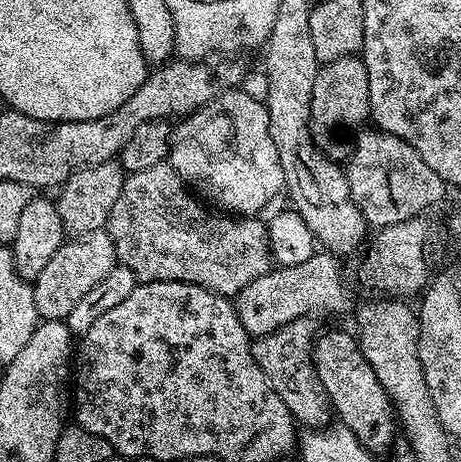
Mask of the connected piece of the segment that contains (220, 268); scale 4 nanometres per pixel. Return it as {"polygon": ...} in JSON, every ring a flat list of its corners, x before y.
{"polygon":[[164,161,152,164,152,168,144,168,144,172,126,175,124,188,120,188,116,204,112,204,112,212,104,229,112,236,119,263,132,268,139,283,191,282,213,294,236,296,244,284,272,269,267,223,258,222,262,220,254,216,227,216,205,208,210,209,191,193,181,176,170,167,169,161]]}

